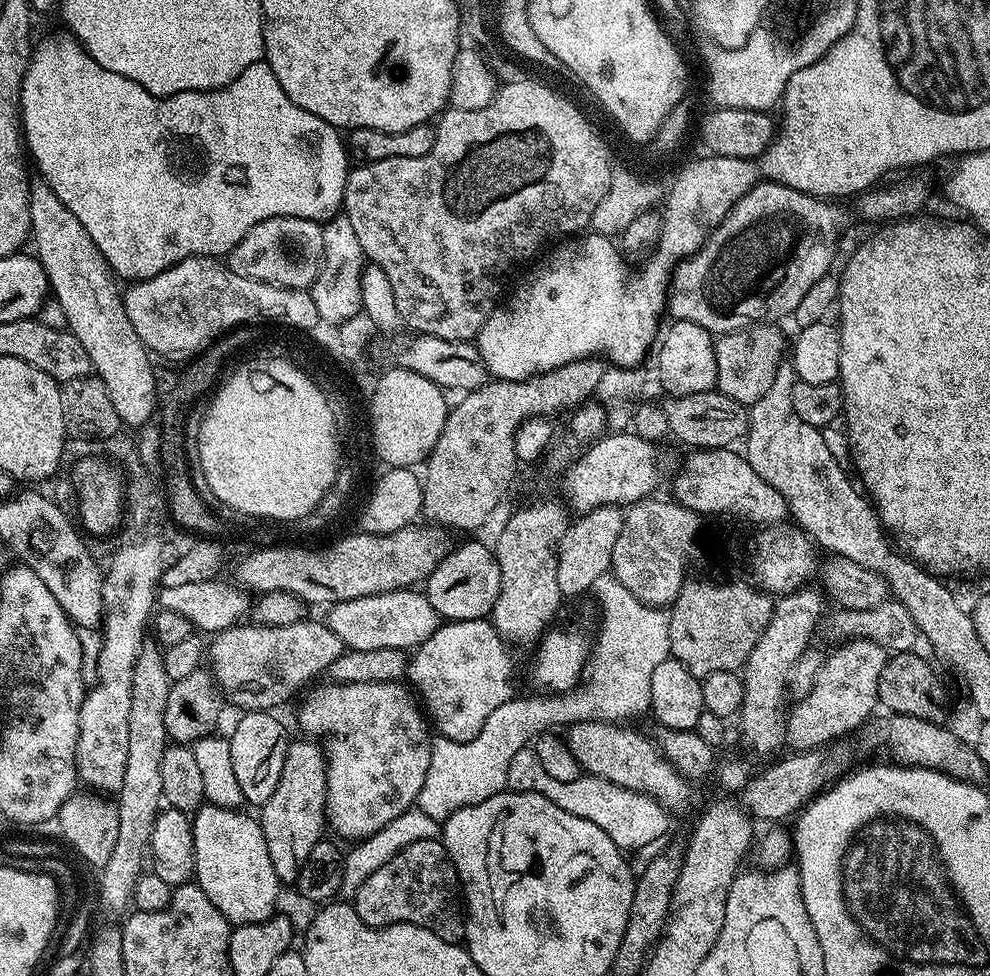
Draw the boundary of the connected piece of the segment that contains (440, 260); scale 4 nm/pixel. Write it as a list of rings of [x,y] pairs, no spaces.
[[[536,80],[501,83],[496,89],[496,97],[486,106],[482,106],[482,110],[458,110],[449,107],[439,117],[435,130],[434,146],[430,146],[430,154],[422,154],[422,158],[382,158],[382,162],[368,162],[353,167],[344,187],[342,212],[354,225],[365,257],[386,274],[394,290],[394,302],[398,306],[401,321],[405,325],[409,324],[413,333],[422,336],[472,342],[482,330],[486,318],[496,309],[497,304],[501,303],[505,295],[504,275],[507,272],[514,271],[519,264],[527,265],[533,259],[531,256],[543,244],[551,245],[561,238],[575,237],[591,225],[591,216],[610,186],[614,162],[608,157],[608,148],[604,145],[603,138],[592,129],[591,122],[562,93],[555,92],[550,85],[539,84]]]

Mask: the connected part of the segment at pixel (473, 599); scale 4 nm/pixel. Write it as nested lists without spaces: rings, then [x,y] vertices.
[[[468,538],[465,544],[457,543],[452,551],[438,562],[426,581],[426,595],[430,606],[445,621],[462,620],[480,622],[491,617],[492,607],[500,593],[500,567],[495,551],[478,541]]]

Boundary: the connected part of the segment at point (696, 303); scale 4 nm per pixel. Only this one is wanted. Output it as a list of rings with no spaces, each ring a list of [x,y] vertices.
[[[757,182],[728,211],[724,221],[708,236],[708,241],[672,271],[667,315],[672,315],[673,321],[694,322],[713,334],[733,332],[757,322],[776,322],[779,316],[791,317],[806,290],[810,290],[818,278],[833,271],[832,259],[836,256],[836,239],[840,236],[840,212],[832,204],[835,203],[785,184]]]

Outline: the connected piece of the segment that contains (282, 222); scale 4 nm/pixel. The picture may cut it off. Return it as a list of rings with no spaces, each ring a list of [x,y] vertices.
[[[275,216],[258,222],[258,226],[254,226],[254,230],[250,230],[226,257],[227,266],[234,274],[277,284],[279,288],[301,290],[311,289],[322,261],[322,227],[315,219],[306,216]]]

